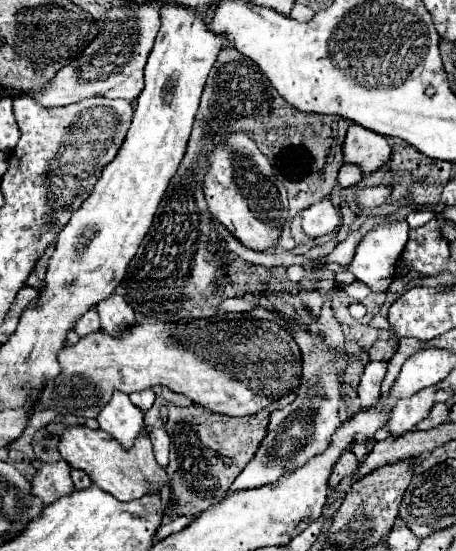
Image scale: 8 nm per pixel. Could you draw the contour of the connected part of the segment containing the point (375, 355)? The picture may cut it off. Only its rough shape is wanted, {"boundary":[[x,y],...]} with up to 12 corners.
{"boundary":[[376,338],[370,360],[388,362],[398,348],[398,338]]}

